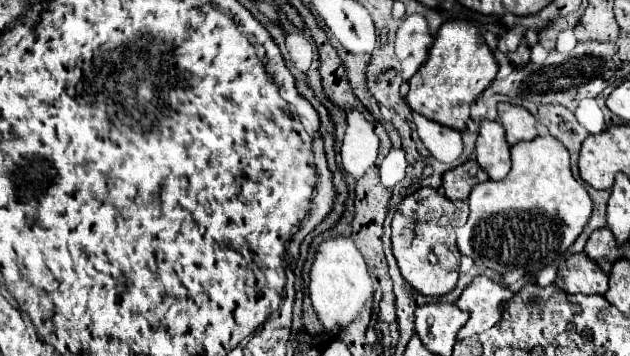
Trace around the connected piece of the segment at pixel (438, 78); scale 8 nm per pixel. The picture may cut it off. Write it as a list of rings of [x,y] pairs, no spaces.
[[[450,20],[440,26],[428,60],[422,64],[422,70],[410,78],[410,92],[406,100],[414,112],[442,126],[464,130],[470,118],[470,104],[492,84],[496,72],[498,64],[494,54],[486,46],[476,26],[464,20]]]

